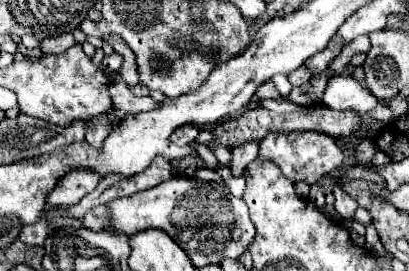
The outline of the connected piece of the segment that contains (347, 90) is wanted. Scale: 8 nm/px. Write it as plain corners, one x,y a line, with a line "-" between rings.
337,75
335,79
331,79
323,93
323,103
337,111
359,111
359,115
369,115
383,125
393,119
391,109
375,99
351,75

